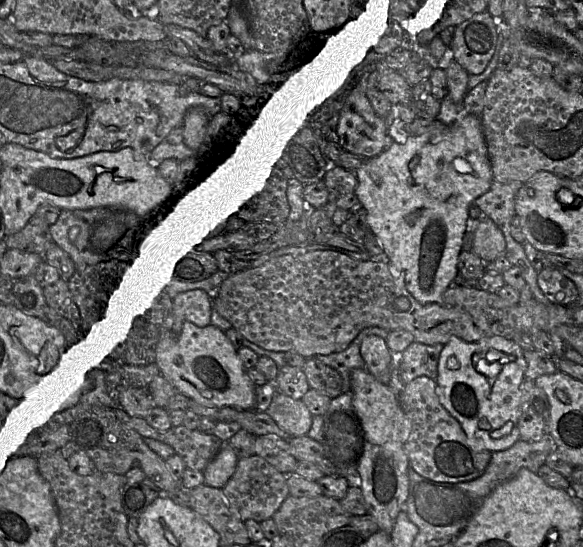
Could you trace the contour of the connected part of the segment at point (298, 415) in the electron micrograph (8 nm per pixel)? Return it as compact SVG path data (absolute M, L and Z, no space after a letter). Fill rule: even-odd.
M276 392L265 411L275 423L292 437L308 434L313 415L300 399Z

